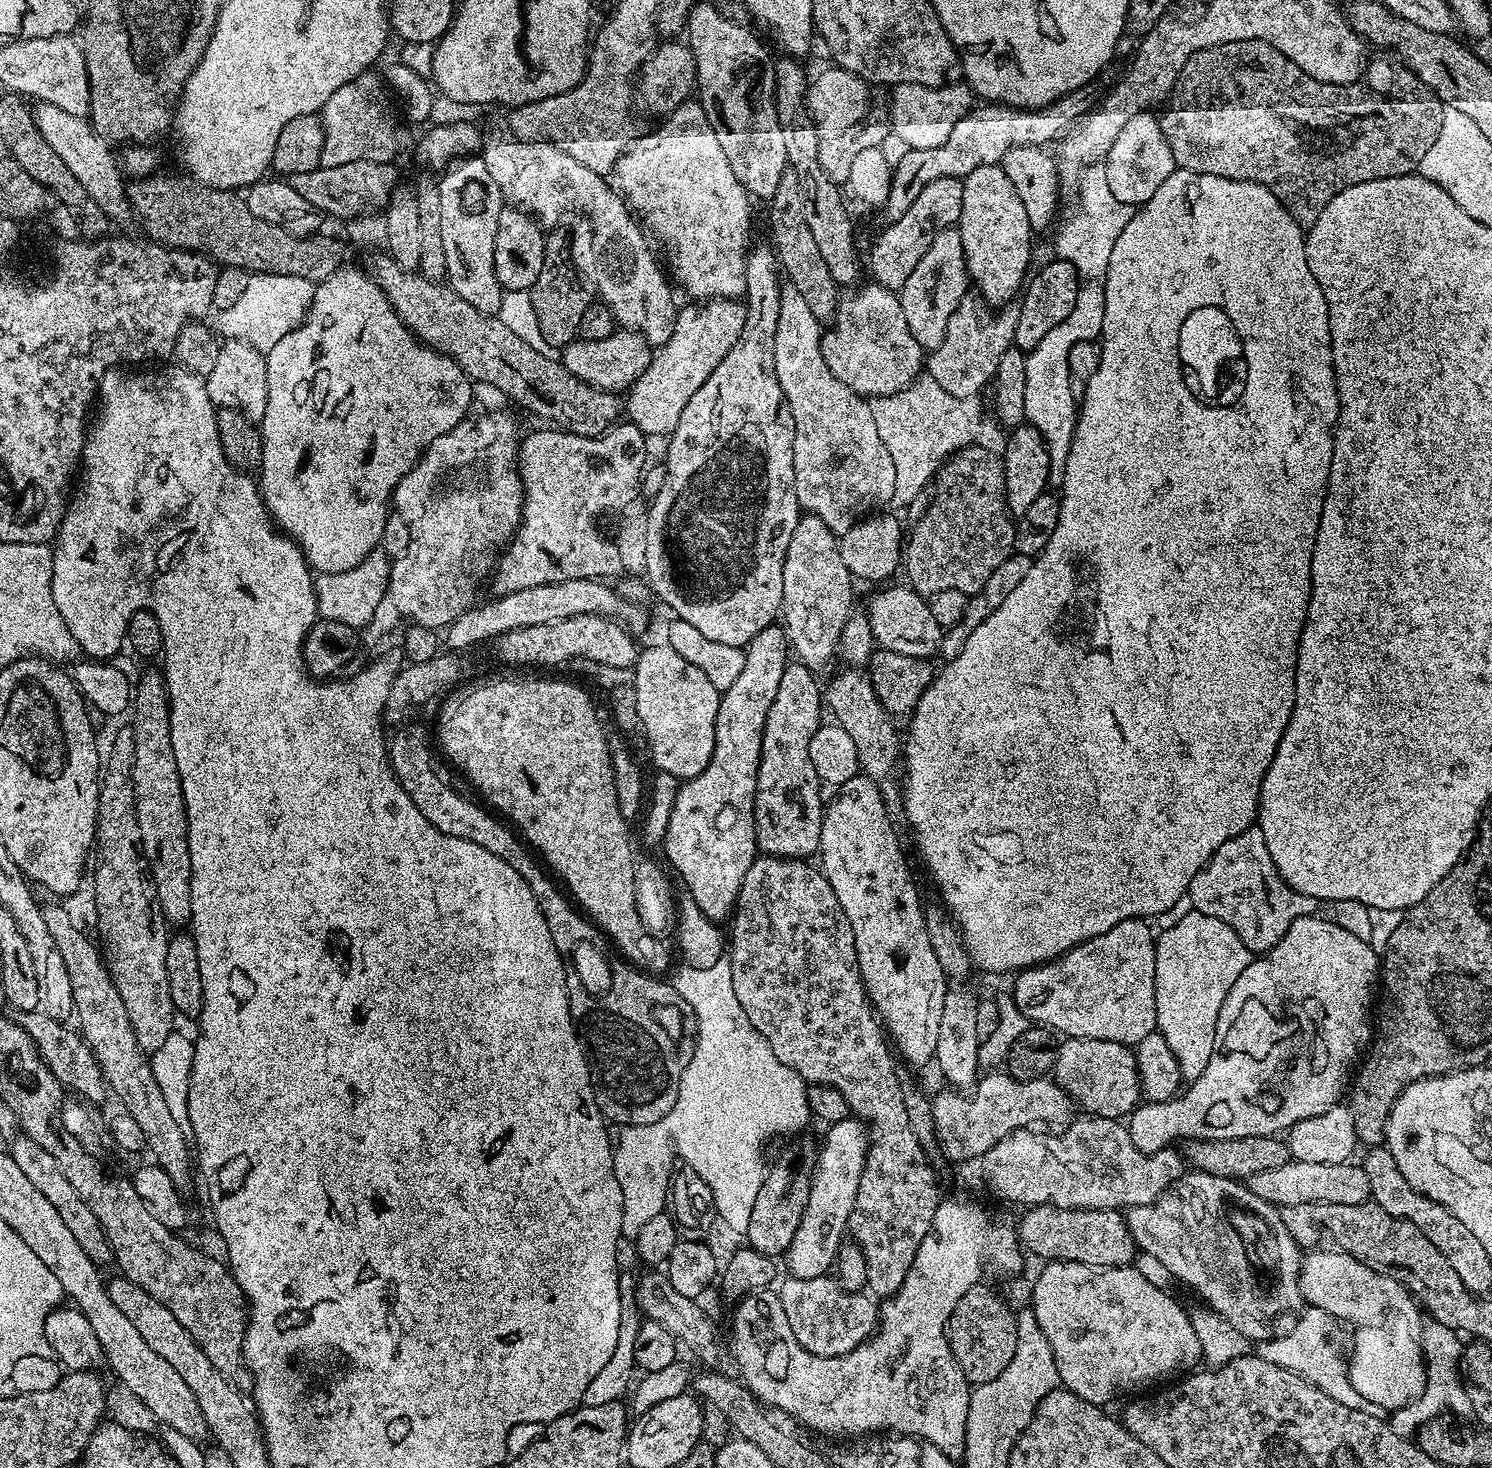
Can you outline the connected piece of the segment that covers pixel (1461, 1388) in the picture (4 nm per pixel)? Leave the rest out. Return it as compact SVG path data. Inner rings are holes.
M1452 1328L1435 1329L1436 1333L1432 1336L1432 1345L1423 1349L1424 1372L1427 1376L1427 1384L1419 1399L1418 1406L1409 1407L1404 1411L1393 1411L1396 1420L1389 1415L1387 1422L1391 1428L1404 1434L1412 1428L1419 1430L1427 1420L1444 1413L1455 1414L1457 1417L1464 1418L1471 1413L1470 1398L1467 1397L1467 1387L1462 1379L1462 1340Z

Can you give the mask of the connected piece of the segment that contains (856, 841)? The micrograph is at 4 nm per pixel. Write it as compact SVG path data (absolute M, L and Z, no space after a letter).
M859 774L841 785L832 804L824 810L818 864L838 898L838 906L850 918L854 930L854 946L868 1002L872 1005L885 1033L894 1041L895 1051L912 1064L924 1064L936 1055L938 1029L942 1022L942 1006L949 987L941 963L930 946L920 892L912 881L912 872L904 861L904 852L896 841L897 829L886 812L882 794L870 778Z

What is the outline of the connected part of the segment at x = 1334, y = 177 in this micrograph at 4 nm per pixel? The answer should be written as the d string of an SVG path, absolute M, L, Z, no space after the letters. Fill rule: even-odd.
M1242 40L1236 41L1236 46L1230 42L1195 52L1186 66L1182 66L1180 77L1166 104L1168 109L1160 116L1162 134L1170 146L1170 154L1174 154L1177 169L1185 168L1194 174L1214 174L1218 178L1245 180L1266 186L1266 190L1278 198L1281 206L1300 227L1307 230L1318 222L1318 214L1326 210L1330 198L1342 194L1342 190L1362 182L1413 175L1428 160L1428 151L1445 131L1445 105L1440 103L1434 90L1426 87L1402 62L1369 59L1366 64L1366 84L1376 101L1372 103L1372 118L1360 126L1360 134L1350 134L1350 148L1336 148L1340 154L1324 154L1326 148L1314 144L1310 148L1298 148L1296 144L1290 144L1290 134L1284 134L1284 120L1274 122L1274 110L1270 110L1270 104L1274 104L1270 96L1274 96L1274 92L1268 94L1268 90L1260 90L1266 76L1258 76L1258 64L1270 54L1268 44L1262 48L1260 40Z

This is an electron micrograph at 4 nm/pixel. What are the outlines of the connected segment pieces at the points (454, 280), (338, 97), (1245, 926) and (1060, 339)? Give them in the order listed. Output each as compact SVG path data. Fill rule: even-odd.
M483 155L462 156L439 173L442 204L442 241L446 254L445 277L449 288L466 298L474 310L500 311L504 289L494 274L494 238L498 238L498 214L506 201L486 171Z
M376 70L363 72L358 78L338 86L319 113L324 127L320 167L346 166L346 162L373 160L379 164L395 161L404 144L400 120L392 109L392 100L385 77Z
M1259 826L1242 830L1242 834L1222 842L1202 870L1194 874L1187 897L1193 909L1226 922L1253 954L1271 952L1292 922L1313 915L1318 908L1316 899L1295 892L1278 874Z
M1092 200L1078 202L1075 205L1076 213L1059 225L1060 233L1056 236L1055 255L1059 259L1070 262L1076 267L1080 276L1080 293L1076 299L1074 310L1070 310L1070 318L1066 322L1058 322L1042 342L1032 352L1025 355L1026 362L1026 389L1028 390L1028 409L1024 415L1027 423L1036 427L1038 424L1052 424L1052 440L1064 440L1068 436L1068 428L1076 428L1076 414L1078 411L1077 393L1072 393L1072 368L1068 359L1072 356L1072 348L1084 344L1087 340L1095 341L1100 336L1106 302L1104 301L1104 287L1106 286L1106 270L1110 250L1114 250L1114 242L1118 242L1118 234L1126 230L1126 222L1130 222L1133 212L1126 212L1119 202L1112 200Z

